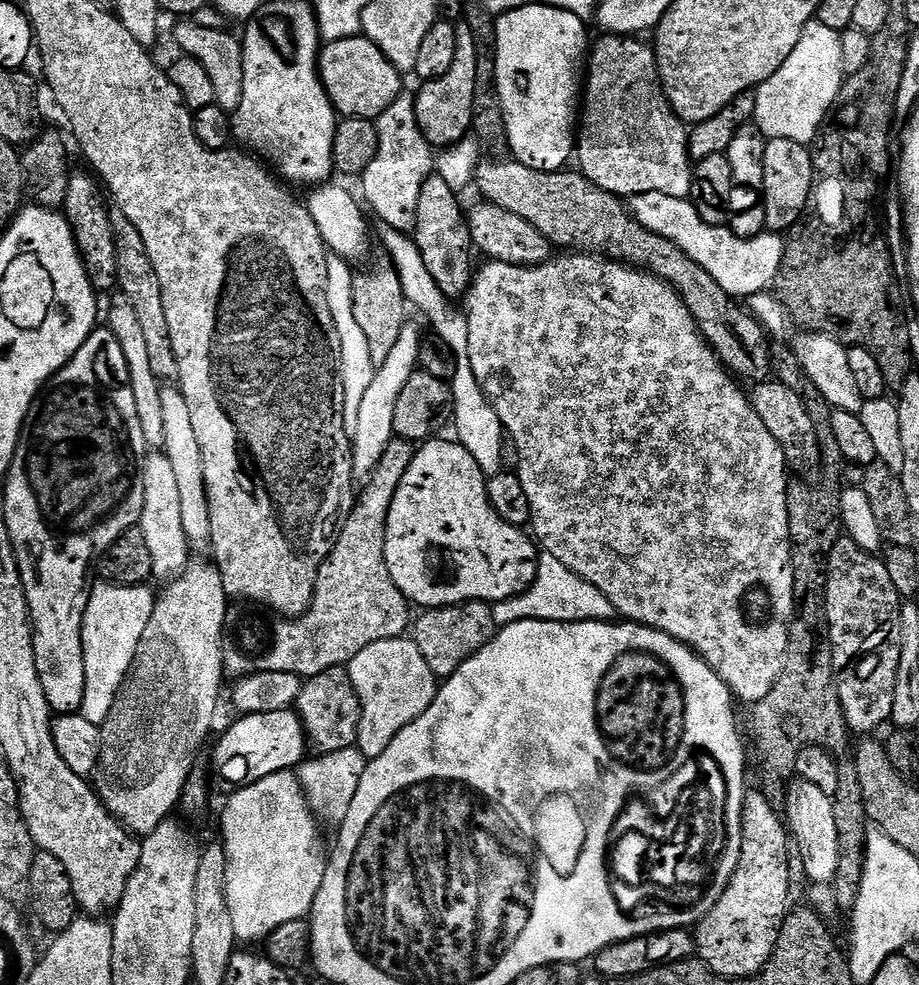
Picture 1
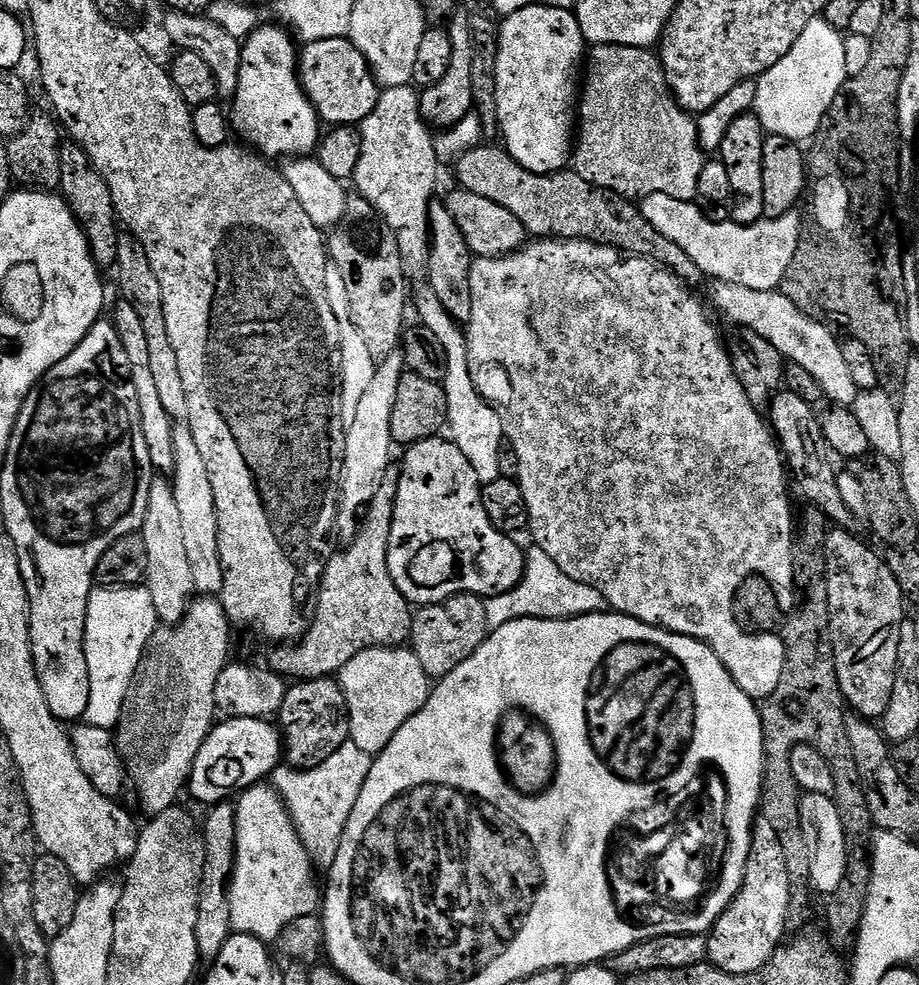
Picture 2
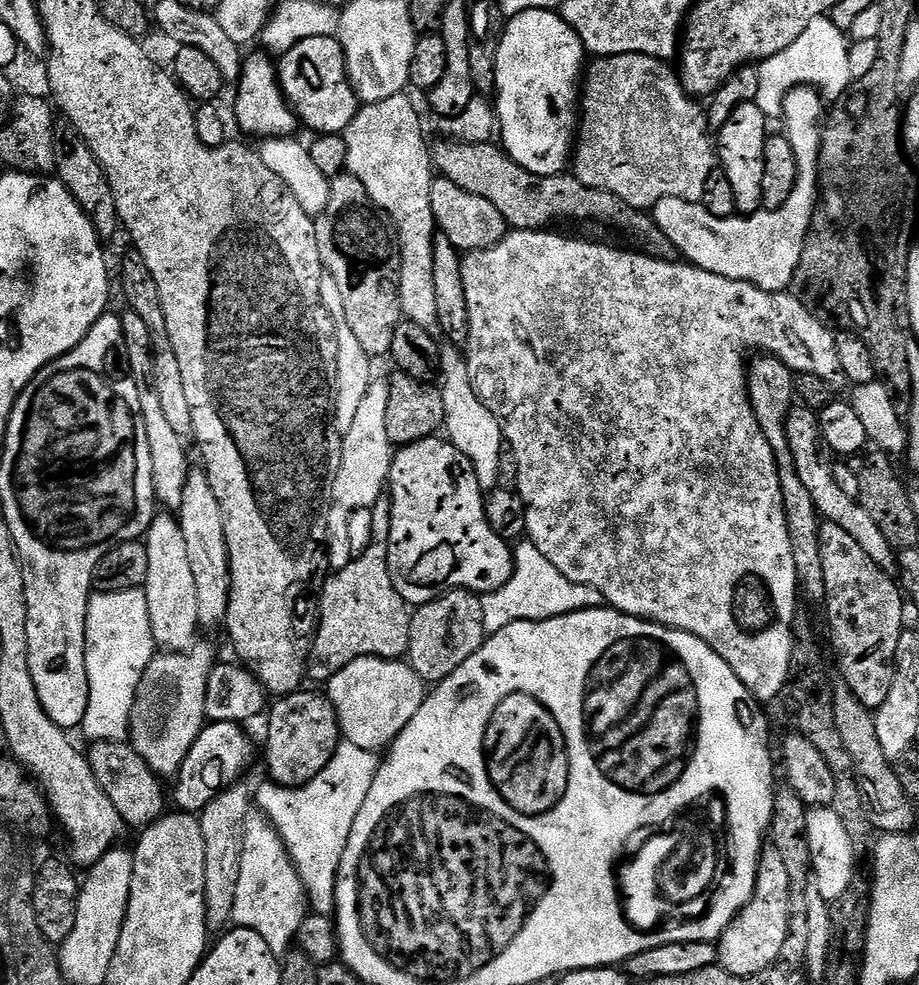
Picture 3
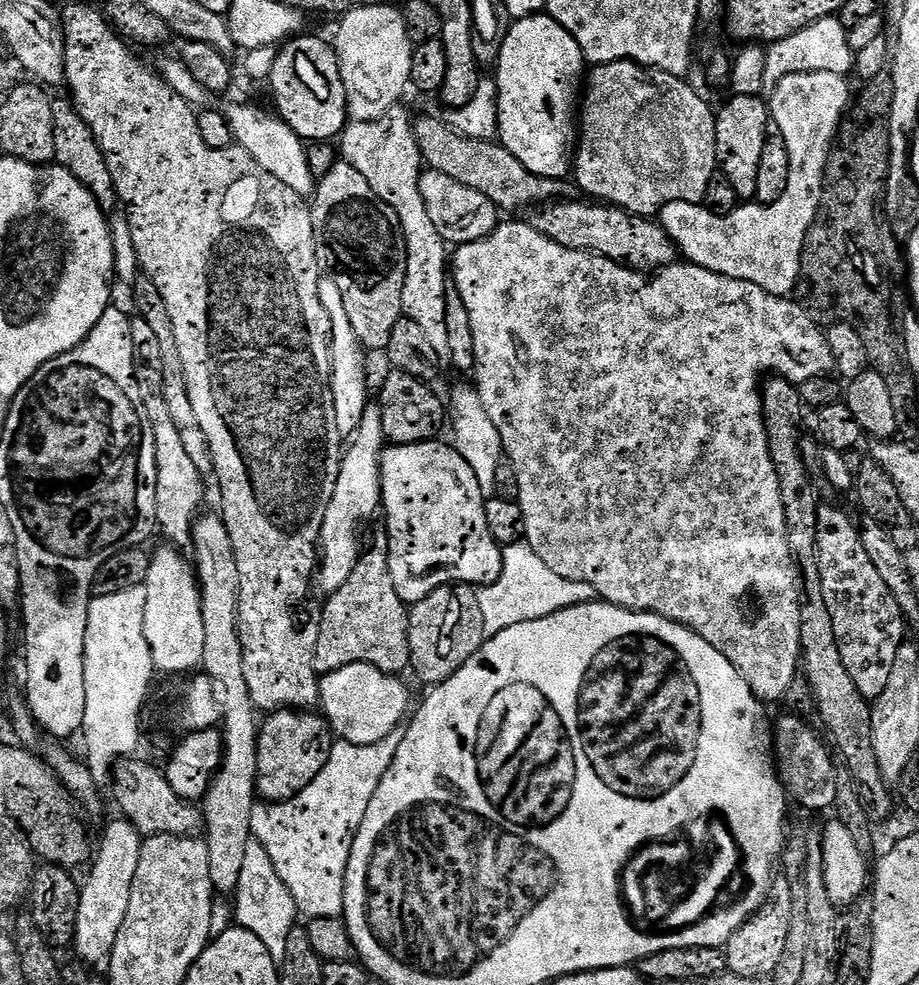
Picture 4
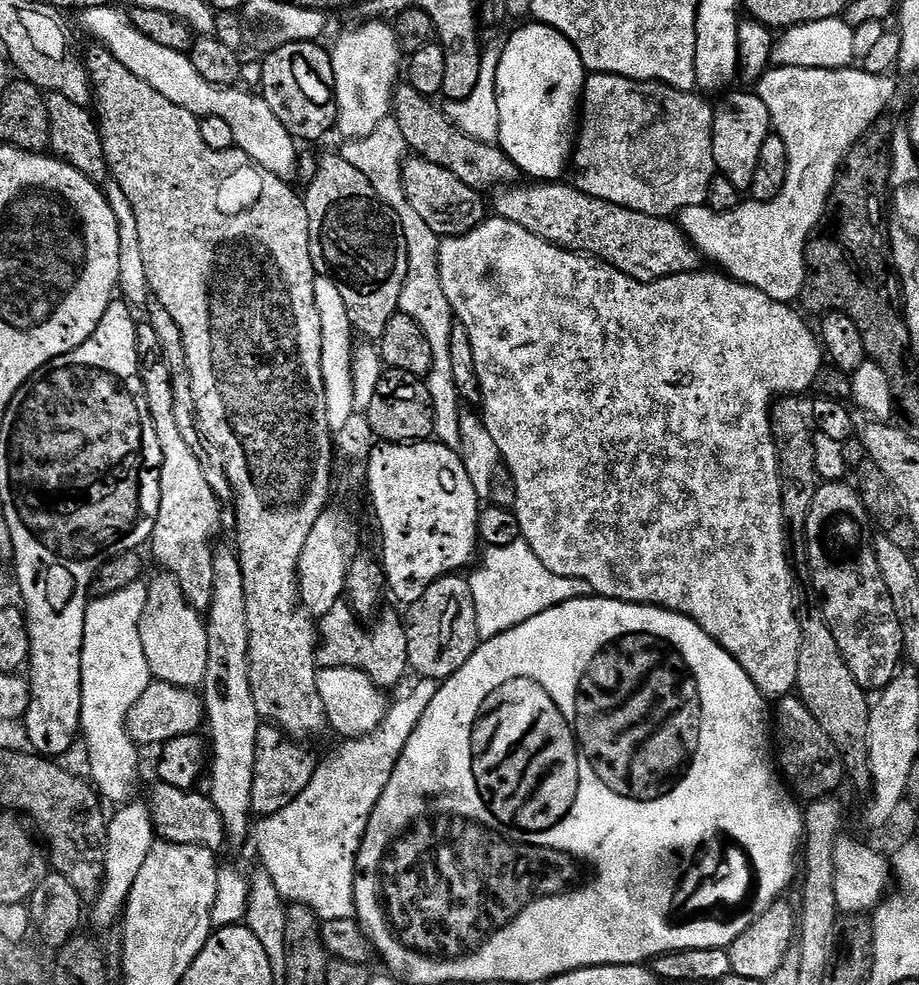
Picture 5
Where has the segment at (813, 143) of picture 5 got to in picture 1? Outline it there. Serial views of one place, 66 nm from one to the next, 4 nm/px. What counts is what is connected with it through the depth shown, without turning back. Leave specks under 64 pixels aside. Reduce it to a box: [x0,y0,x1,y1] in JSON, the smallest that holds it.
[630,194,784,298]

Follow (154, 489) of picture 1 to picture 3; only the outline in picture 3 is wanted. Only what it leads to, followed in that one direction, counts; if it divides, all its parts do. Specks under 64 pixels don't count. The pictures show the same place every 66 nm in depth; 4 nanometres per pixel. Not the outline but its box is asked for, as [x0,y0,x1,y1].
[143,514,201,652]

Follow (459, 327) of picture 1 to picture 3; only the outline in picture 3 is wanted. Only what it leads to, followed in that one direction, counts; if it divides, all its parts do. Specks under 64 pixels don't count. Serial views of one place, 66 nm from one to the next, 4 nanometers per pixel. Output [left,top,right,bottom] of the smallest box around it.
[438,343,506,494]

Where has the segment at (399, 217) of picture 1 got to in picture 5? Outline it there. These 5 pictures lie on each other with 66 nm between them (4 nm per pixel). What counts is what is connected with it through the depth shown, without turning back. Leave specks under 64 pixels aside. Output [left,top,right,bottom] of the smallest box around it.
[340,116,456,364]

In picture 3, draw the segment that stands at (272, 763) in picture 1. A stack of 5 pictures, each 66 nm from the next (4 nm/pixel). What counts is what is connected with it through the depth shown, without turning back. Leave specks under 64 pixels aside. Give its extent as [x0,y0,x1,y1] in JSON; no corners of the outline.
[175,721,254,814]

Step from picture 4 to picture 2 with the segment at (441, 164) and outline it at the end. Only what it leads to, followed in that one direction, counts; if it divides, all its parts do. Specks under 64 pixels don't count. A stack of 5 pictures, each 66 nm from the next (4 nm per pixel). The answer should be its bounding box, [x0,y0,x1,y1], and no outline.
[455,146,702,286]

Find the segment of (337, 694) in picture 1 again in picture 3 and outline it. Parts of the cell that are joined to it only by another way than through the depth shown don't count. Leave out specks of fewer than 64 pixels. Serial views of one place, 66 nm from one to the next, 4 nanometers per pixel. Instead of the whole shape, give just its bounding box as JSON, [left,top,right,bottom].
[264,690,342,788]

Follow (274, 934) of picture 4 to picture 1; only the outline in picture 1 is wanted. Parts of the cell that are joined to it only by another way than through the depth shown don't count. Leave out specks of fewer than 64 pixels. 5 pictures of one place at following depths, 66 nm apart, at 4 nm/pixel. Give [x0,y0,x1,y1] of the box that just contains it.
[220,771,329,941]

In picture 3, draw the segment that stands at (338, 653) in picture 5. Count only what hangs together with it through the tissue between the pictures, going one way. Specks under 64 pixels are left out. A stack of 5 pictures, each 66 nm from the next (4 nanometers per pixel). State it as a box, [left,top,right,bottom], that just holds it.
[306,494,412,681]

